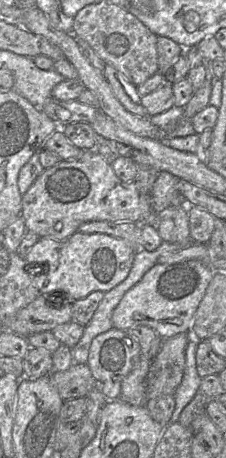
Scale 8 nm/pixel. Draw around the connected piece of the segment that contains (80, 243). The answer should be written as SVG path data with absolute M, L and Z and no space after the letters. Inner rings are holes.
M75 232L71 236L69 236L66 239L63 240L58 240L50 237L40 237L38 241L31 247L29 252L24 256L24 262L25 262L25 270L27 273L29 273L34 285L37 287L37 289L40 291L41 294L46 295L48 297L48 302L51 298L51 295L54 297L55 295L59 295L59 297L64 297L67 296L71 301L70 303L74 302L75 300L85 298L88 296L90 293L94 291L103 291L107 292L114 288L116 285L121 283L129 274L132 264L133 264L133 259L136 251L123 239L116 238L113 236L110 236L108 234L103 234L103 233L82 233L82 232ZM31 265L44 265L45 270L37 275L33 274L33 269L31 268Z

